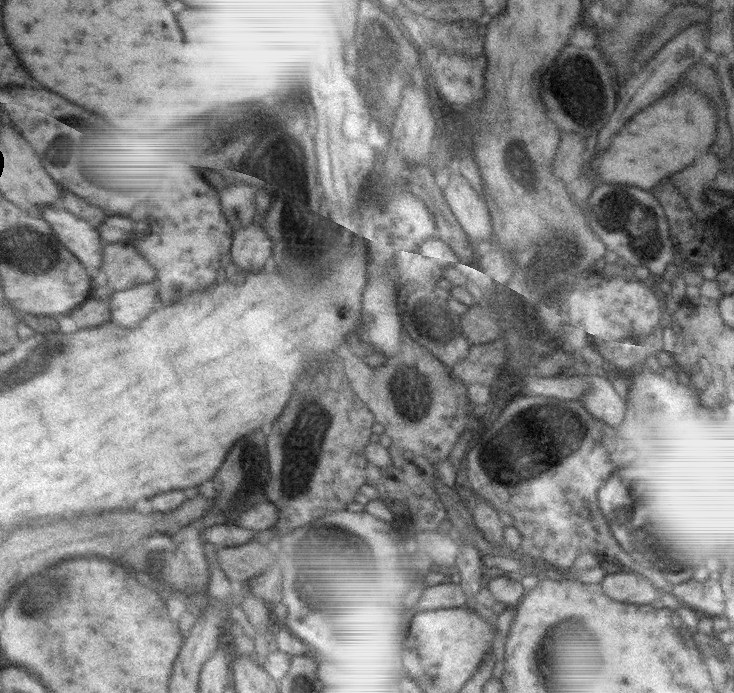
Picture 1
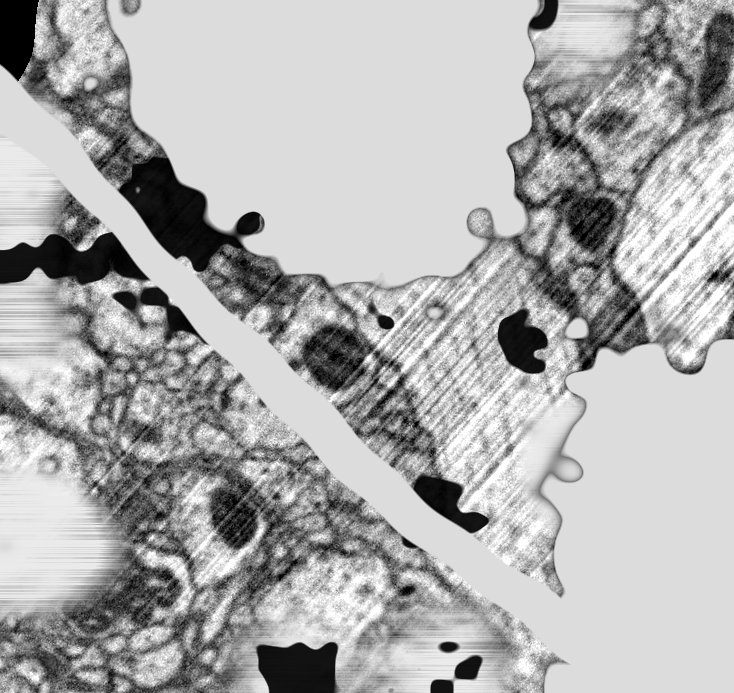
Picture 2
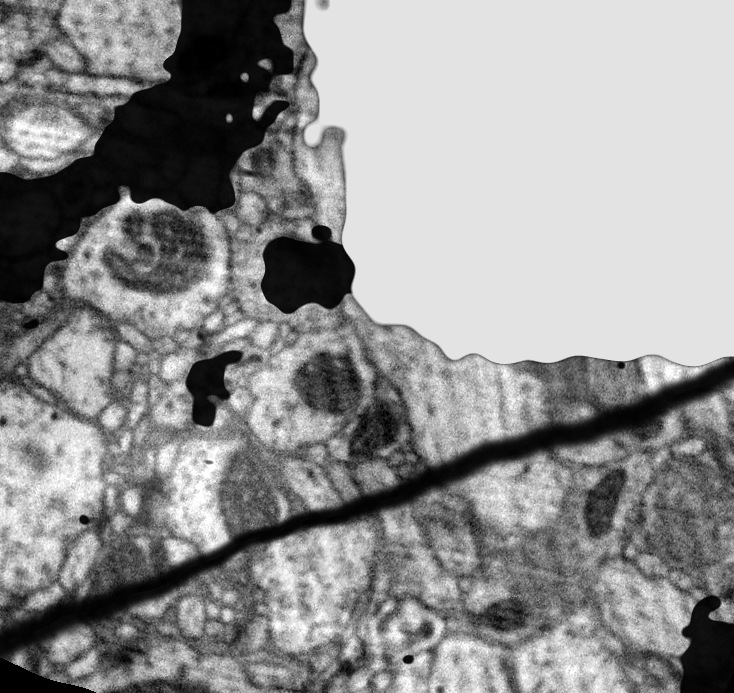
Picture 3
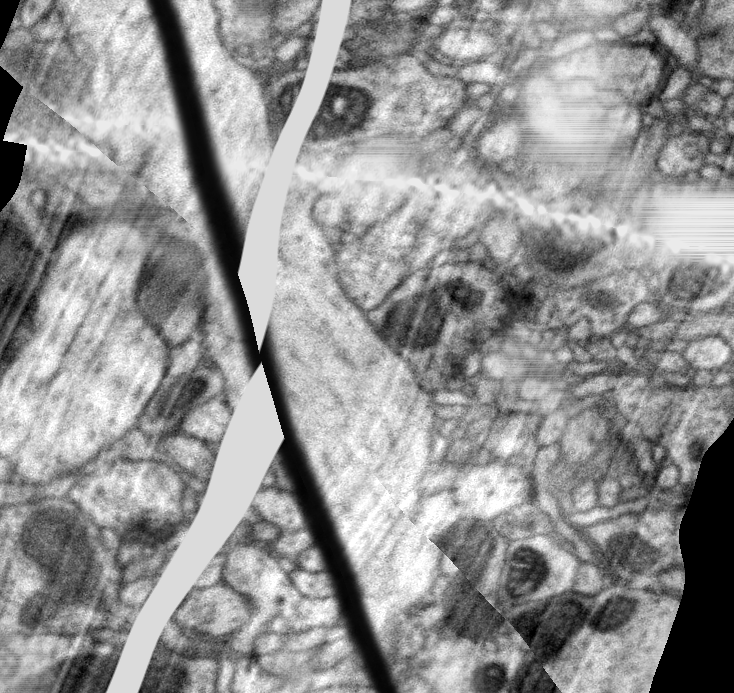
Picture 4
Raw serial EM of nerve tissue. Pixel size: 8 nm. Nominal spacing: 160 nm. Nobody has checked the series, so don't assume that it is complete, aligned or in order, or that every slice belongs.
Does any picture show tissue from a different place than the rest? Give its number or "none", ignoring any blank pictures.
none

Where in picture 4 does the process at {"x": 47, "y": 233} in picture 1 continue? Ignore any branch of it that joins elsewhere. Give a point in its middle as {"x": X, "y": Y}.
{"x": 278, "y": 606}

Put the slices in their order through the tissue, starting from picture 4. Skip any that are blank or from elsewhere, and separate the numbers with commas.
4, 2, 3, 1

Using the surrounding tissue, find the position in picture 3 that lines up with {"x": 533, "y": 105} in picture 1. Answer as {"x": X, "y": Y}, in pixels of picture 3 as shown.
{"x": 535, "y": 565}

